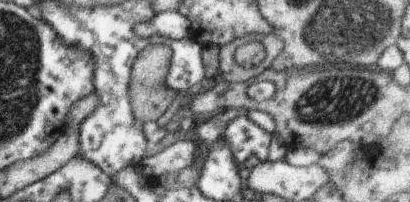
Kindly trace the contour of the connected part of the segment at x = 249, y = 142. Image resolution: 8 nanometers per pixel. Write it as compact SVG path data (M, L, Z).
M242 116L236 117L225 126L221 140L229 145L235 162L243 164L250 156L256 156L260 162L266 161L272 138L250 118Z

